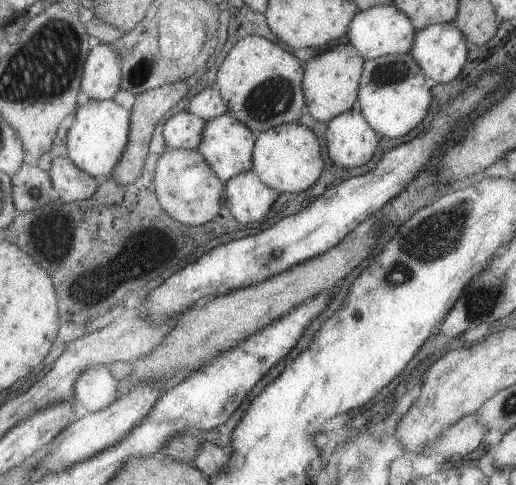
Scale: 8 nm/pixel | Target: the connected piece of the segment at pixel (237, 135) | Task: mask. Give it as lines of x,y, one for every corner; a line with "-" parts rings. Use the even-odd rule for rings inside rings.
226,113
207,122
199,151
206,157
218,176
227,183
235,176
253,170
256,143
256,134
250,130
250,127
241,123
232,113

